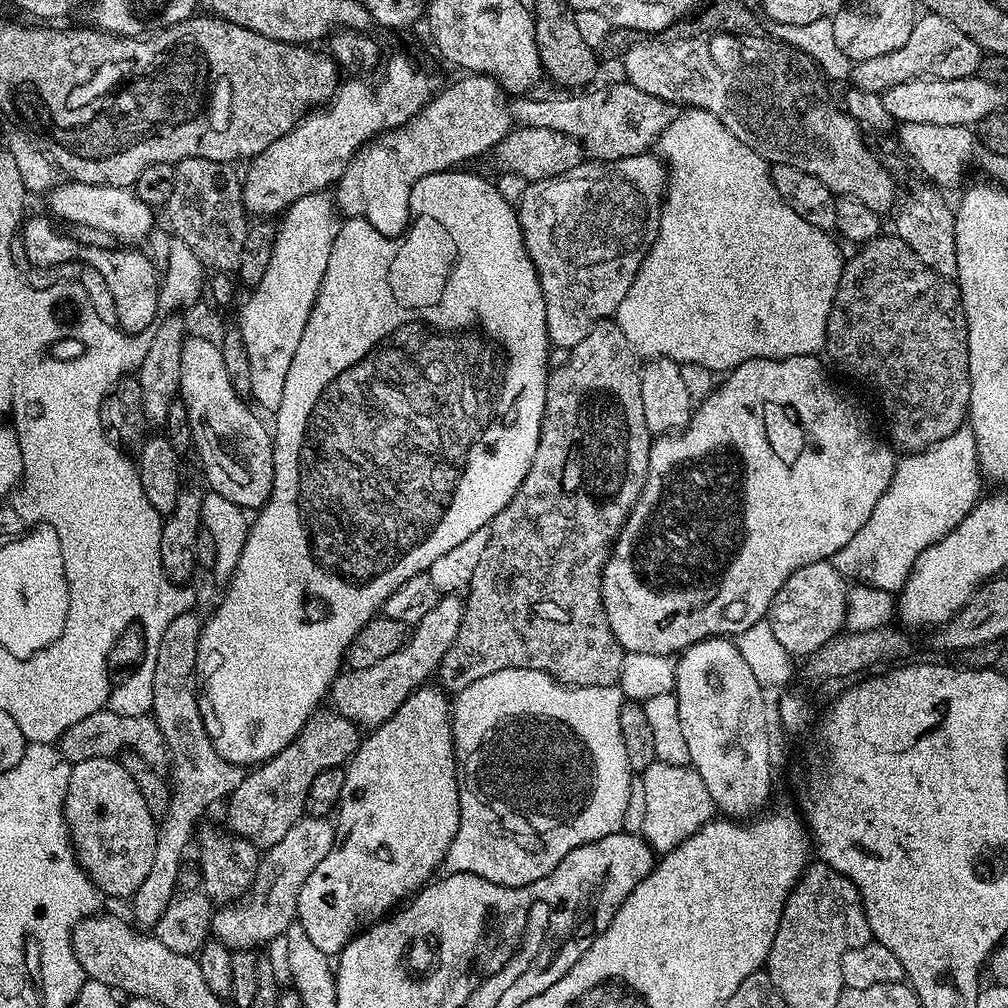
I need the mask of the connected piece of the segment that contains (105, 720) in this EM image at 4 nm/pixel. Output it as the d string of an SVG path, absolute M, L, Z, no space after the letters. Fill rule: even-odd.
M101 710L82 718L82 722L74 722L74 726L62 733L58 741L61 755L65 756L69 764L74 765L95 756L115 757L125 749L137 752L146 762L153 766L165 763L166 749L162 730L156 725L151 715L140 717L122 717L107 710Z

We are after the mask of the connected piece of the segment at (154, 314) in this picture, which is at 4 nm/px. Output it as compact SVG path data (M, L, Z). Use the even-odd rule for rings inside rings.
M84 246L80 260L85 265L98 274L102 274L102 279L106 281L106 287L110 289L110 294L114 298L114 307L118 309L118 318L116 324L121 332L125 334L144 334L157 323L159 317L159 290L161 277L158 275L158 268L152 265L152 260L144 252L139 252L136 246L113 246L111 248L90 248Z

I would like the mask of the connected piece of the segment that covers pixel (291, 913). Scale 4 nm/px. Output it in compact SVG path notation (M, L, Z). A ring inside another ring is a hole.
M305 816L290 826L290 830L286 830L286 838L261 855L250 891L239 902L225 904L213 911L210 932L214 939L232 950L253 950L259 944L260 947L267 946L272 939L287 932L296 920L300 888L306 878L314 874L314 866L330 854L335 842L336 829L331 819Z

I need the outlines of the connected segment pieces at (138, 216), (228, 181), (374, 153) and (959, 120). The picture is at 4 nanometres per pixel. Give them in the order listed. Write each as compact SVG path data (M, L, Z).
M73 179L64 183L68 184L57 183L46 196L47 211L57 221L65 220L69 226L81 224L91 226L94 230L106 230L106 234L110 234L116 242L140 242L136 240L144 240L151 234L154 210L142 202L132 188L87 184Z
M210 158L178 161L174 194L170 194L170 202L166 206L171 235L186 242L190 252L212 274L232 274L239 269L250 227L244 210L242 176L234 169L232 164L210 162Z
M464 74L461 77L445 92L437 91L428 105L417 116L413 116L409 123L377 136L374 142L365 144L357 152L356 157L346 166L342 178L334 185L334 203L341 217L370 222L370 226L374 226L374 230L384 236L401 235L410 223L410 190L414 182L418 182L418 178L467 165L464 164L467 160L472 160L483 152L491 153L496 144L502 142L504 135L512 131L514 121L510 96L500 81L493 76L479 74Z
M979 74L949 80L923 76L910 82L901 82L898 86L890 86L890 90L883 92L882 97L886 110L900 124L922 122L930 126L976 126L1005 107L1004 92L1001 85L991 84Z

